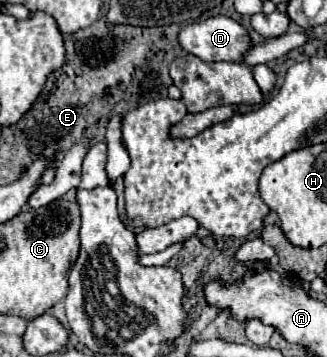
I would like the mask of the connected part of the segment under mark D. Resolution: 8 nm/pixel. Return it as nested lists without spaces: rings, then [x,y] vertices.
[[[212,16],[208,20],[182,28],[180,46],[204,62],[236,62],[242,64],[242,52],[252,40],[242,24],[228,16]]]

